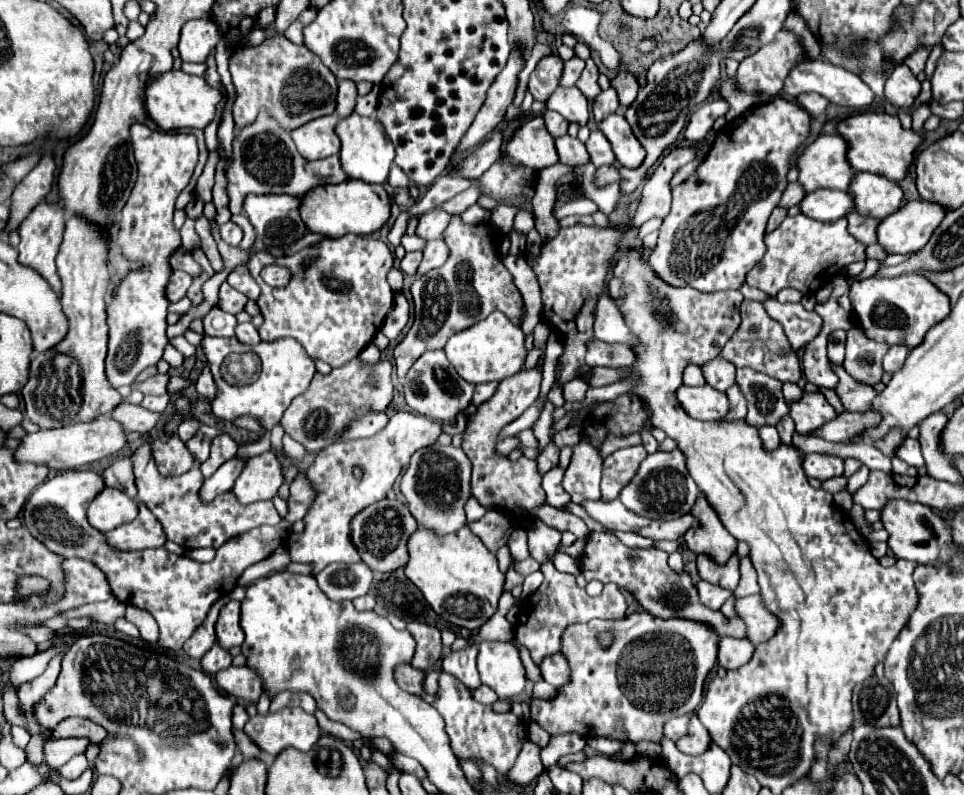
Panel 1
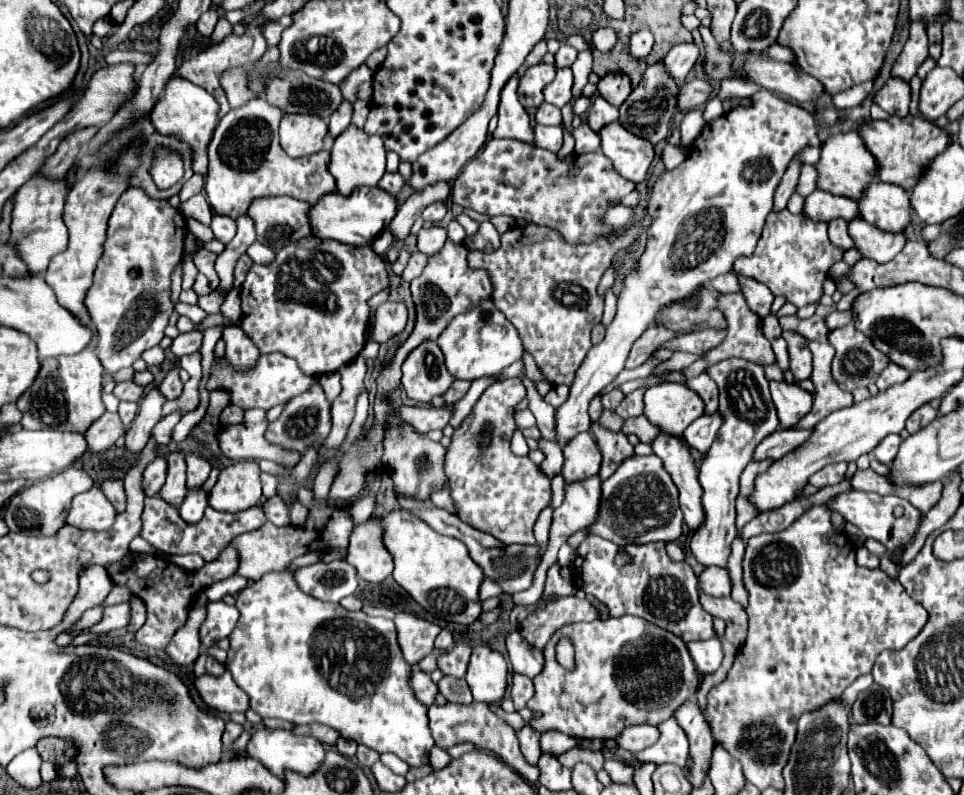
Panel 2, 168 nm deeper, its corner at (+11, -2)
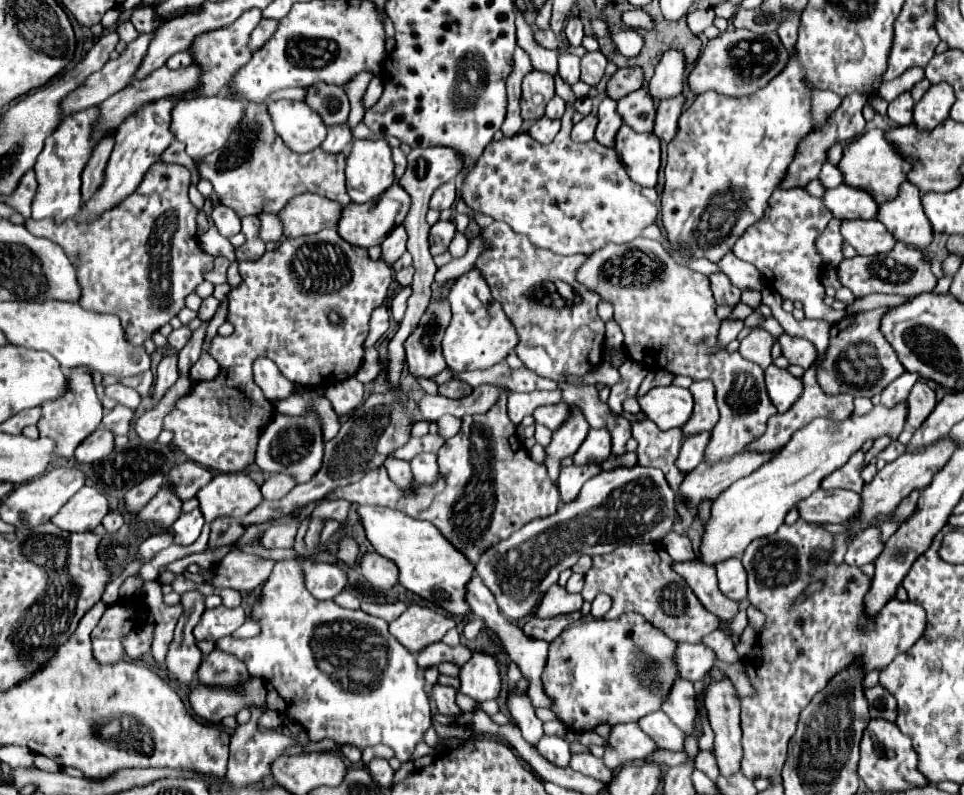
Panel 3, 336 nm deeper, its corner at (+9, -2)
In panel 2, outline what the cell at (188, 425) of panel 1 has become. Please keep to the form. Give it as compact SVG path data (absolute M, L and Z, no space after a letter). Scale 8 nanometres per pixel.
M168 415L168 417L160 419L160 423L154 427L152 437L154 437L162 447L166 447L166 445L170 445L170 441L172 441L172 429L174 429L174 425L172 425L172 415Z

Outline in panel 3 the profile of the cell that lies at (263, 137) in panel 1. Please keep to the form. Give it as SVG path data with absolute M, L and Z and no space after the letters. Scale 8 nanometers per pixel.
M248 103L246 115L228 139L228 145L196 161L196 169L200 179L208 179L214 185L220 203L232 207L240 217L278 213L294 195L302 193L316 193L326 199L338 201L340 205L350 203L344 185L346 155L330 155L322 149L314 149L304 155L290 151L274 133L266 103Z

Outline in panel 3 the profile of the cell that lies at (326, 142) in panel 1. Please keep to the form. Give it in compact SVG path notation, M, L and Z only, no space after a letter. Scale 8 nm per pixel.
M270 101L268 111L274 131L296 153L308 153L326 139L326 125L304 101Z

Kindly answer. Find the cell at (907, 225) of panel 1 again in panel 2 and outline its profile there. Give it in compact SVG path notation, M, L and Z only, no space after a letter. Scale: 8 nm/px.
M860 217L850 221L848 233L854 239L856 247L860 249L860 253L878 263L888 263L890 259L894 259L908 241L904 231L898 233L880 231L876 225L870 225Z

